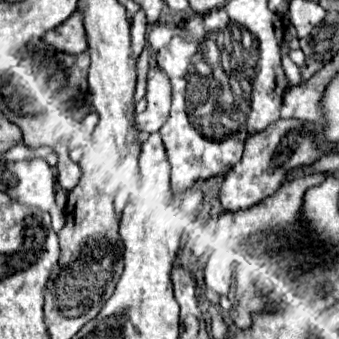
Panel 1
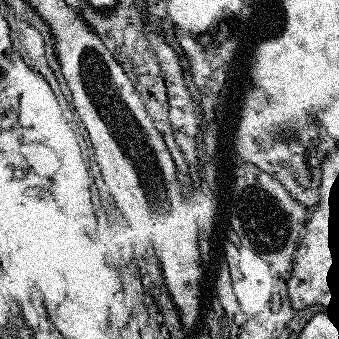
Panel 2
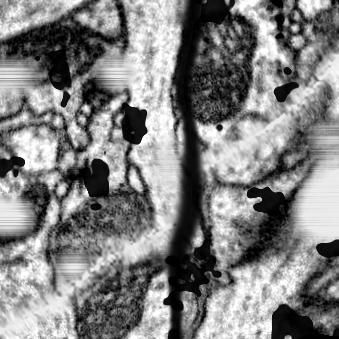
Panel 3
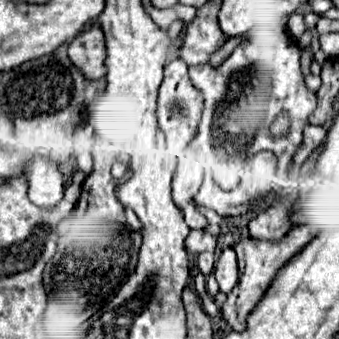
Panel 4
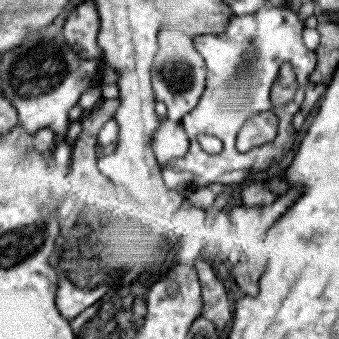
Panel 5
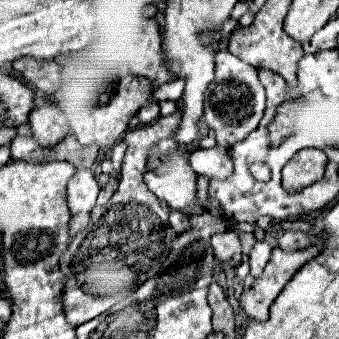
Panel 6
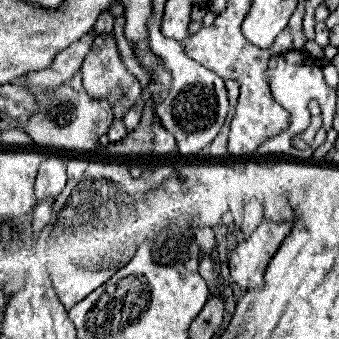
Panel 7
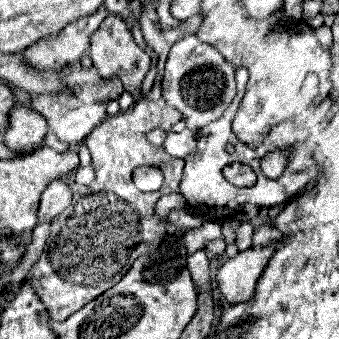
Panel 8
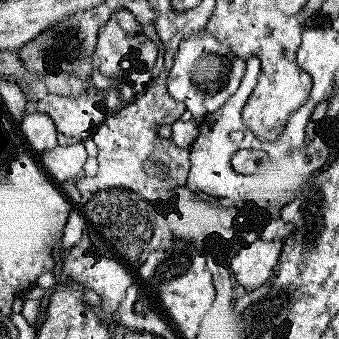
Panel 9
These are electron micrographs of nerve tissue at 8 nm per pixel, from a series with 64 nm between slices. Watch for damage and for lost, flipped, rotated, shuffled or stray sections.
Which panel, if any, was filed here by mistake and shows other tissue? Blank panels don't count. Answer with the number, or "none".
2

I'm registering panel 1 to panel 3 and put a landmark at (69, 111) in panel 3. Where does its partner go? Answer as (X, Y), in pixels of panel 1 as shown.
(60, 147)

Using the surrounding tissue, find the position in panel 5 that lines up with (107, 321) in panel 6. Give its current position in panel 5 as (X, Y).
(98, 312)

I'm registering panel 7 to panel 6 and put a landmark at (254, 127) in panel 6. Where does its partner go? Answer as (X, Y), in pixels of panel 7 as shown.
(220, 130)

